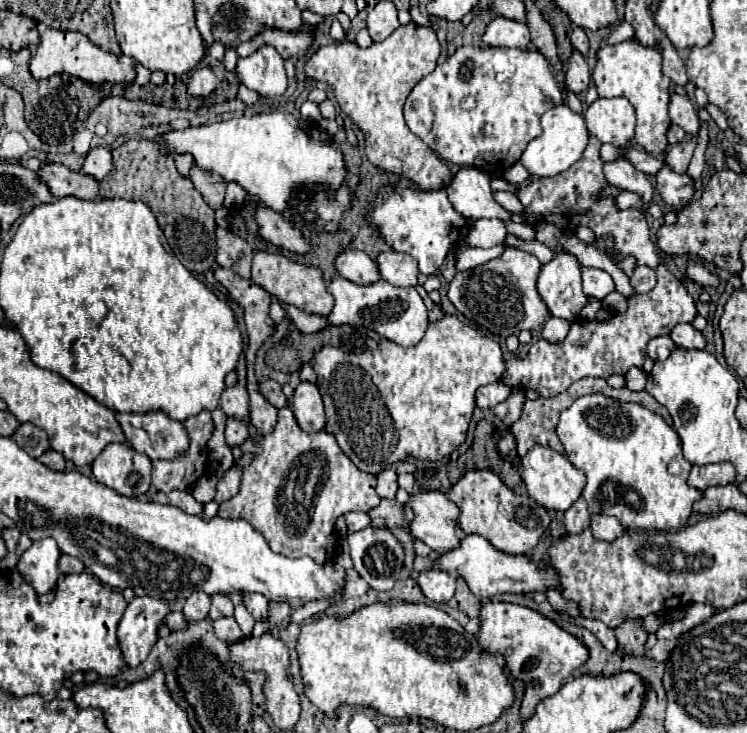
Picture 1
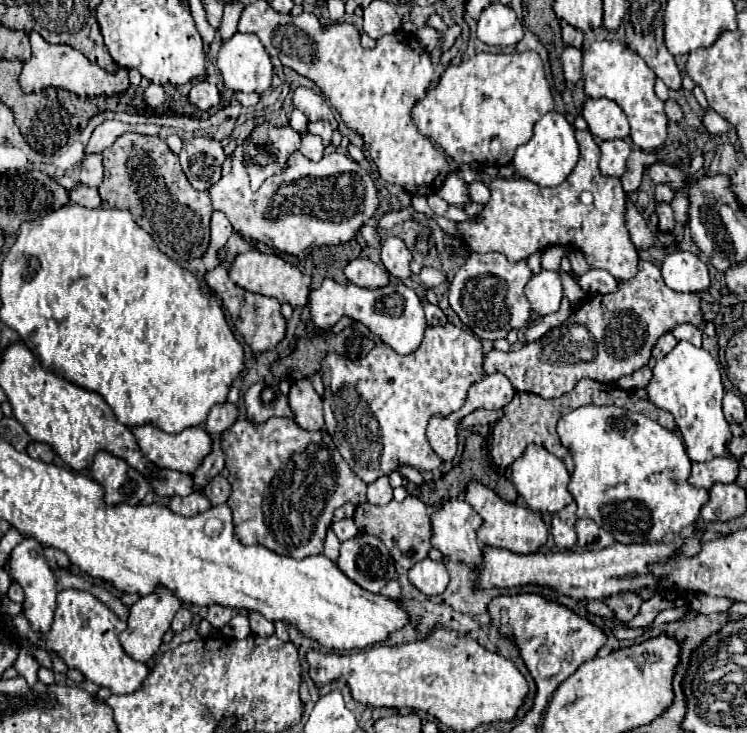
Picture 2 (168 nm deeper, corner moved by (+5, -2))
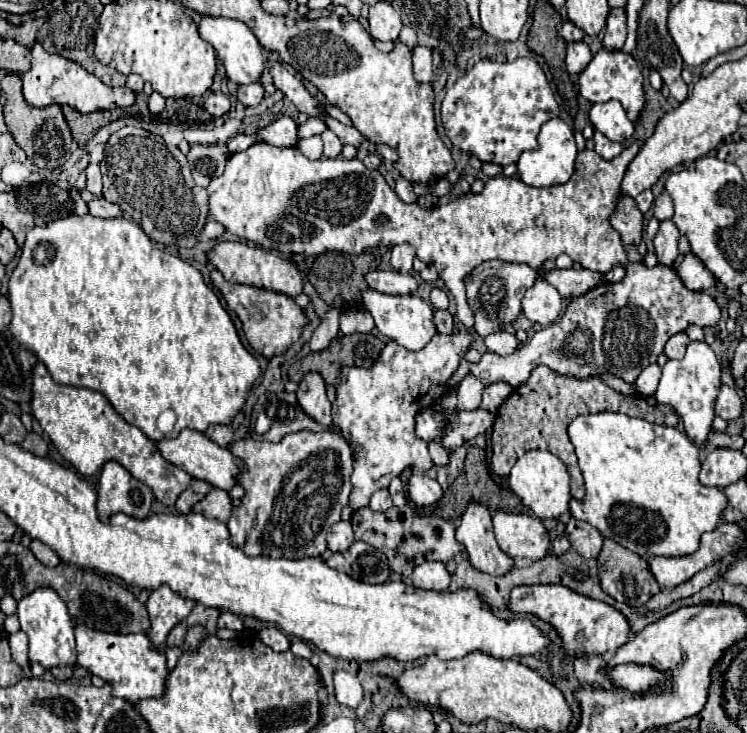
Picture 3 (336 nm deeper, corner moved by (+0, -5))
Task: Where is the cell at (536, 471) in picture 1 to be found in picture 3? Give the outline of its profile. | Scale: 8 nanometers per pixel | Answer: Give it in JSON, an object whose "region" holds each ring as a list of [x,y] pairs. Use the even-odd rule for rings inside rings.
{"region":[[[530,450],[524,456],[520,456],[510,472],[508,488],[522,500],[526,508],[534,512],[540,520],[544,518],[558,518],[560,514],[568,512],[570,502],[570,474],[564,466],[564,462],[544,450]]]}

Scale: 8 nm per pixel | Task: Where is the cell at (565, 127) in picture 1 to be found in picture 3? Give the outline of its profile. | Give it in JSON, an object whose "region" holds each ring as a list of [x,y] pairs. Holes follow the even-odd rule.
{"region":[[[552,118],[542,126],[538,142],[540,142],[538,150],[522,152],[522,156],[516,164],[520,180],[528,186],[540,186],[540,188],[568,182],[572,172],[574,172],[574,158],[576,158],[576,142],[574,142],[572,128],[564,120]]]}

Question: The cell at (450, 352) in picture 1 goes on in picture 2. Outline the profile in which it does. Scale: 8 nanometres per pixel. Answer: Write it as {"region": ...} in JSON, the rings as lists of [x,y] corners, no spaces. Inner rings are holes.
{"region":[[[447,323],[445,327],[427,327],[419,349],[409,355],[399,355],[381,341],[369,355],[355,361],[329,353],[321,361],[321,379],[325,385],[325,429],[333,437],[341,457],[365,483],[373,483],[381,475],[393,473],[399,465],[433,471],[441,465],[441,459],[437,459],[437,453],[429,447],[425,427],[433,415],[451,415],[453,411],[461,409],[469,387],[485,377],[483,359],[485,353],[481,341],[453,323]]]}

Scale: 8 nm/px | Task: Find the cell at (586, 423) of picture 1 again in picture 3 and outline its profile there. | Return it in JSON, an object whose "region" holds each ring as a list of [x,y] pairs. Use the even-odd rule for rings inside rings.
{"region":[[[598,412],[574,418],[568,434],[576,448],[578,464],[586,482],[586,496],[580,502],[573,498],[570,500],[570,514],[576,520],[590,522],[606,538],[612,538],[640,556],[676,558],[696,552],[700,536],[722,522],[722,512],[728,506],[728,500],[720,488],[708,488],[698,482],[698,448],[676,428],[650,424],[644,418],[630,418],[626,414]]]}

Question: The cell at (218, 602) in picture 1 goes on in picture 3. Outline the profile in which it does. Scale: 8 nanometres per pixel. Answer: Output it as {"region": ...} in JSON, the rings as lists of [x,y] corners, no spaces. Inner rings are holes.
{"region":[[[222,612],[220,614],[220,620],[218,620],[218,628],[230,628],[230,630],[244,630],[244,622],[238,614],[232,614],[232,612]]]}

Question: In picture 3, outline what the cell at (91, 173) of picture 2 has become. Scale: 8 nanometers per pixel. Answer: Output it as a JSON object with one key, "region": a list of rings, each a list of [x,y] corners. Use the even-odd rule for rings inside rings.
{"region":[[[88,164],[86,168],[86,190],[90,190],[94,196],[102,196],[102,174],[98,164]]]}

